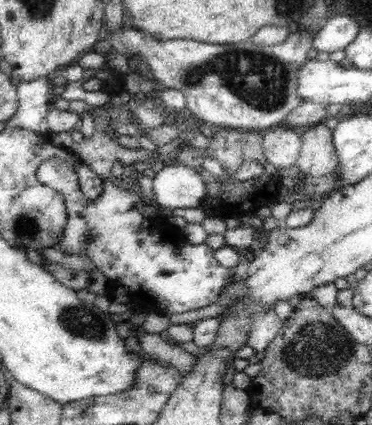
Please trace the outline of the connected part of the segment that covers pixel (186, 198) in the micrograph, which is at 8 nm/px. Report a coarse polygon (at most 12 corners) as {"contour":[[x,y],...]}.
{"contour":[[169,162],[155,168],[155,201],[172,209],[201,207],[198,170]]}

